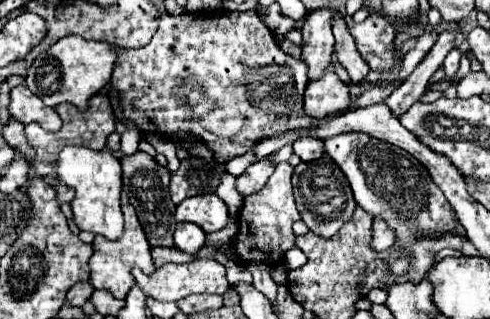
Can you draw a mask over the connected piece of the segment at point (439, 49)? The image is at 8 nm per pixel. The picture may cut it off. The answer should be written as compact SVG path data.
M445 29L443 33L439 33L437 43L433 45L433 49L427 53L427 57L417 65L417 69L401 83L401 87L397 91L391 93L391 97L387 99L391 111L395 115L405 113L415 101L421 99L421 95L427 91L429 79L433 77L433 73L443 65L443 59L447 57L447 53L455 47L455 37L457 37L457 29Z

